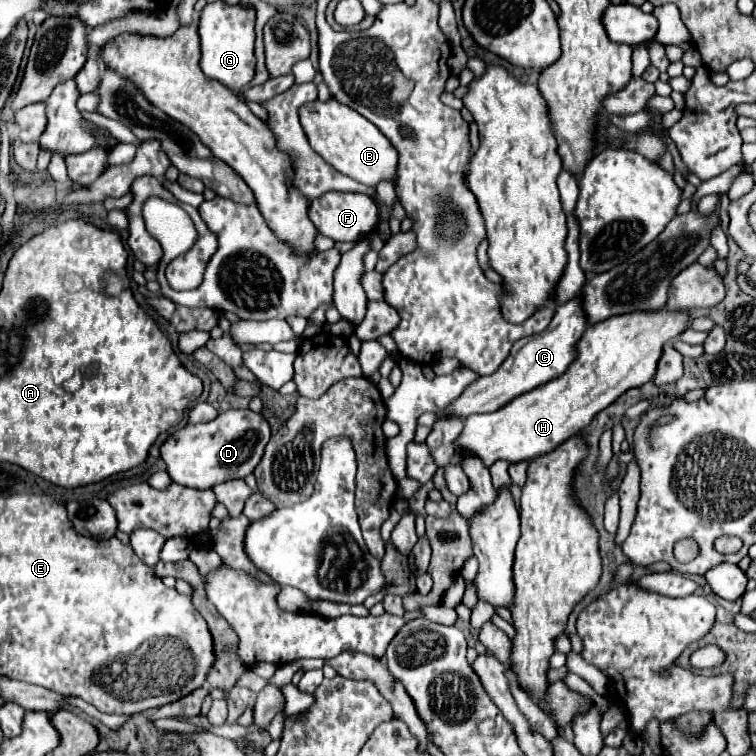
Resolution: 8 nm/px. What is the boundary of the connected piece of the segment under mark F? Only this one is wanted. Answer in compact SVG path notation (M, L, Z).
M327 192L311 202L309 218L317 226L321 236L333 238L335 242L359 242L371 232L375 232L379 224L379 208L375 200L367 194L357 192Z

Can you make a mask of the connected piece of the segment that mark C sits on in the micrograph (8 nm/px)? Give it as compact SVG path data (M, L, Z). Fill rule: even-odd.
M573 298L567 304L557 306L557 312L555 312L553 320L549 322L547 330L543 330L541 334L525 336L519 342L515 342L507 360L493 374L481 376L477 382L467 386L467 390L439 416L459 414L465 418L465 416L479 414L479 412L493 412L493 410L499 410L501 406L505 406L507 402L511 402L513 398L517 398L519 394L525 394L525 392L557 378L573 362L575 342L579 342L579 338L583 336L585 326L587 326L587 320L583 318L583 308L581 308L579 298Z

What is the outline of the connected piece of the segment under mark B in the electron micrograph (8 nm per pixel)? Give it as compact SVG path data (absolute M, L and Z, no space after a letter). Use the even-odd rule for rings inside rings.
M335 98L327 102L315 100L299 108L299 118L311 148L341 174L373 188L381 180L395 178L395 162L399 158L395 154L395 148L391 146L391 142L387 142L387 138L383 138L375 124L371 124L349 106L343 106Z

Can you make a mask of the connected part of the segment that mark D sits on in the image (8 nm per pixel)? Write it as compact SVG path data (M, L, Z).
M249 408L225 410L207 424L187 424L171 434L161 446L161 458L165 460L167 474L175 484L205 490L215 486L215 482L225 482L227 478L249 476L259 464L269 436L269 422L263 414L257 414Z

